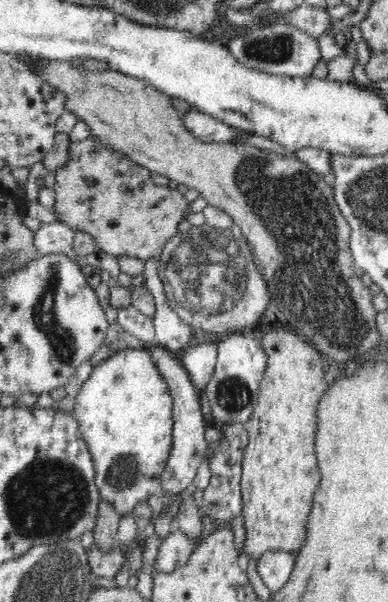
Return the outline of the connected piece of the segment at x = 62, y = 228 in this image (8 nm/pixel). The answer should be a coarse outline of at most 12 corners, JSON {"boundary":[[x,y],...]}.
{"boundary":[[45,223],[34,233],[39,255],[74,257],[76,233],[65,223]]}

